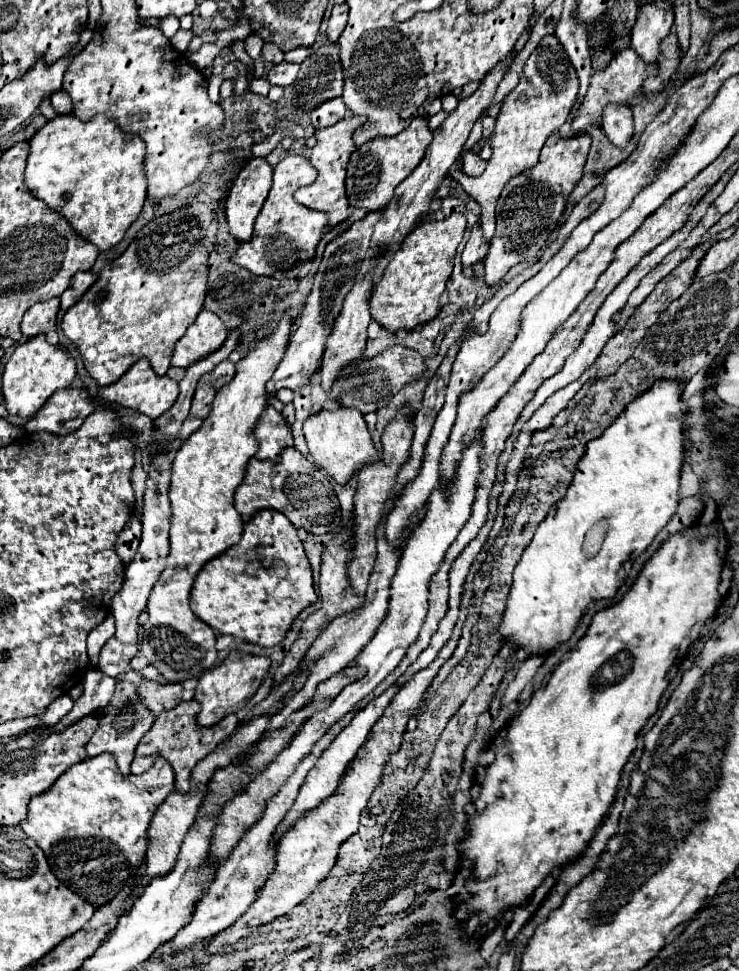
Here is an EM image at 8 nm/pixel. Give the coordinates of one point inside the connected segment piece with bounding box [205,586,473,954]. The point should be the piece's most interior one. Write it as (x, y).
(305, 855)

